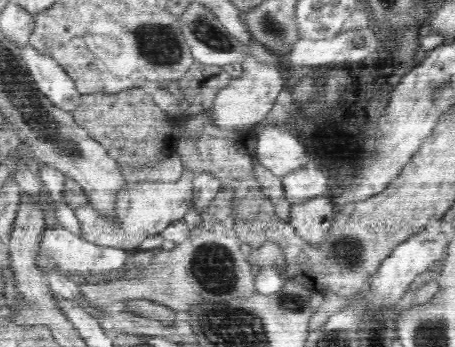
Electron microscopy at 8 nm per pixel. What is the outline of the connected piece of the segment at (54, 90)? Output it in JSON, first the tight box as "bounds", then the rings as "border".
{"bounds":[18,45,82,113],"border":[[[18,45],[19,53],[22,54],[26,70],[36,82],[37,88],[52,102],[55,106],[72,113],[78,107],[82,94],[76,89],[74,80],[58,65],[58,62],[50,56],[45,56],[31,45]]]}

